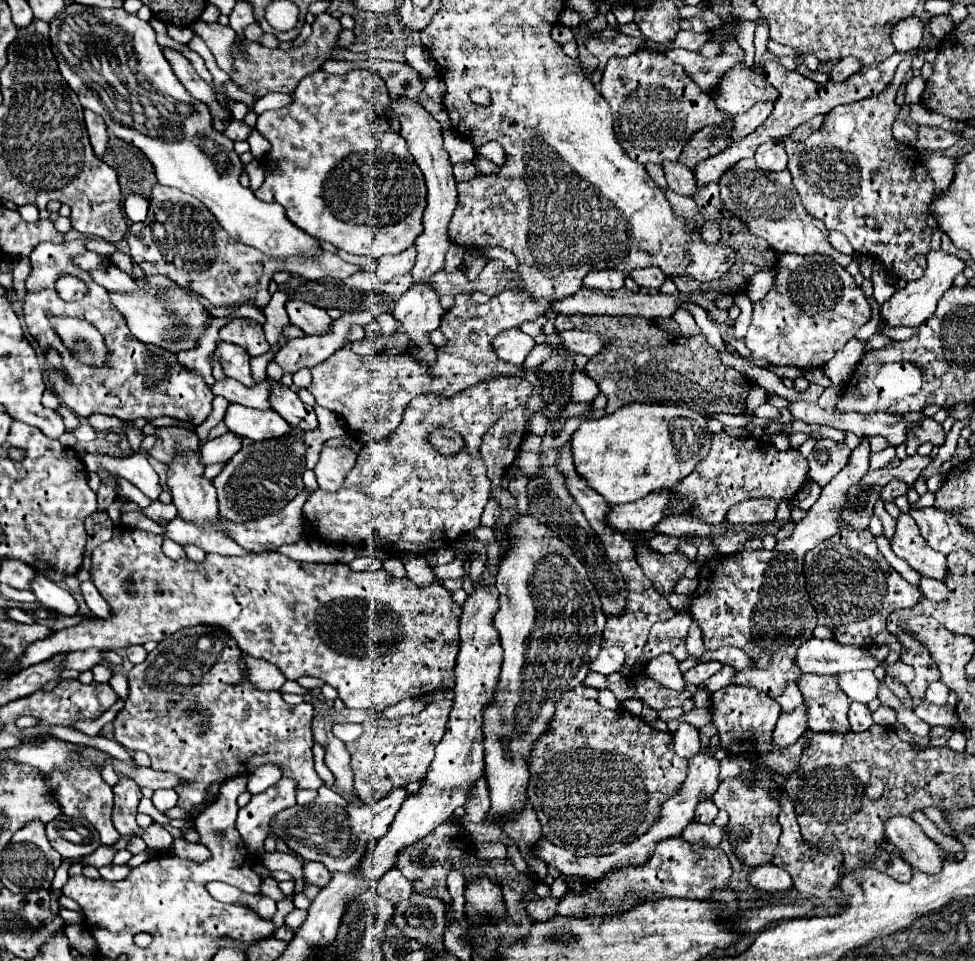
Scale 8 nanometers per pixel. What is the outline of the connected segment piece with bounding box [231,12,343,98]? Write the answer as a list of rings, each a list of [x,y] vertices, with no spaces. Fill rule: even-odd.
[[[323,12],[315,18],[313,22],[313,32],[311,36],[297,48],[291,48],[291,50],[283,50],[283,48],[265,48],[257,42],[249,42],[249,40],[243,40],[243,42],[233,42],[231,46],[231,56],[233,56],[233,68],[235,72],[231,74],[231,80],[241,86],[245,92],[253,94],[255,98],[261,98],[269,92],[287,92],[291,94],[297,84],[301,82],[301,78],[321,70],[321,66],[333,58],[333,50],[341,48],[339,46],[339,32],[343,30],[343,26],[339,24],[337,18],[333,18],[331,14]]]

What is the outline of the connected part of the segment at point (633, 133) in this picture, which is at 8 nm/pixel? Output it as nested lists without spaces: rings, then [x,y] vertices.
[[[641,48],[627,58],[619,58],[619,56],[611,58],[605,66],[605,74],[603,74],[599,88],[601,88],[601,96],[611,106],[611,114],[615,118],[617,140],[621,142],[621,146],[629,154],[629,158],[633,158],[641,164],[647,164],[647,162],[663,164],[665,160],[677,162],[685,142],[689,142],[689,136],[693,132],[701,130],[701,126],[721,126],[721,124],[725,124],[725,120],[731,118],[723,110],[717,110],[717,106],[713,106],[713,98],[709,98],[685,74],[685,70],[681,66],[677,66],[675,62],[669,62],[669,58],[665,58],[663,52],[655,52],[649,48]]]

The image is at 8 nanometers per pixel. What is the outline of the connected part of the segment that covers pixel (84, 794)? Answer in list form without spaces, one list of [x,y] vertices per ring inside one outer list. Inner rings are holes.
[[[77,766],[75,770],[71,770],[69,774],[61,774],[61,772],[53,772],[51,776],[47,776],[49,786],[53,788],[53,798],[61,804],[63,814],[67,816],[83,816],[87,818],[99,832],[101,836],[101,844],[103,846],[113,846],[121,836],[117,834],[113,822],[111,822],[111,808],[113,808],[113,790],[111,786],[107,786],[101,778],[99,770],[87,770]]]

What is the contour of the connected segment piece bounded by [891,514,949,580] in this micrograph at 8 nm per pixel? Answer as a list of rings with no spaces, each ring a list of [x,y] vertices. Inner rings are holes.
[[[901,514],[897,520],[897,532],[891,540],[893,552],[907,560],[913,570],[919,570],[919,574],[943,580],[947,576],[947,558],[941,552],[935,552],[925,538],[921,538],[917,524],[913,522],[911,514]]]

